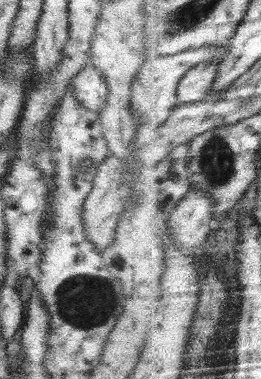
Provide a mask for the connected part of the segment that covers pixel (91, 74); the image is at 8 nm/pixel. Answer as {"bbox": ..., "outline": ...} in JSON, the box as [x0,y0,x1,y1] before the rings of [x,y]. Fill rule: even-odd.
{"bbox":[71,66,109,112],"outline":[[[85,66],[71,80],[71,87],[81,105],[100,112],[107,102],[109,87],[103,75],[93,66]]]}

